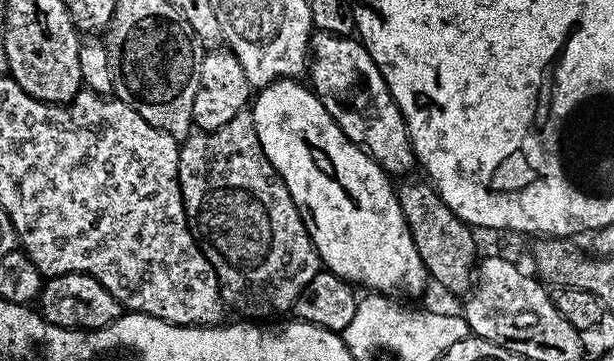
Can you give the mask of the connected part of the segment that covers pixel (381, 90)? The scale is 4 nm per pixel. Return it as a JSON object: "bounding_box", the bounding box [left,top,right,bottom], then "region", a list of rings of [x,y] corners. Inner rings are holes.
{"bounding_box":[308,33,416,175],"region":[[[315,33],[310,39],[310,57],[308,59],[308,79],[314,95],[324,104],[324,108],[332,116],[334,123],[358,147],[365,150],[387,175],[406,174],[416,166],[414,145],[410,142],[410,133],[406,131],[406,122],[402,118],[400,108],[380,72],[380,68],[372,60],[372,56],[361,41],[354,36],[341,34]]]}

